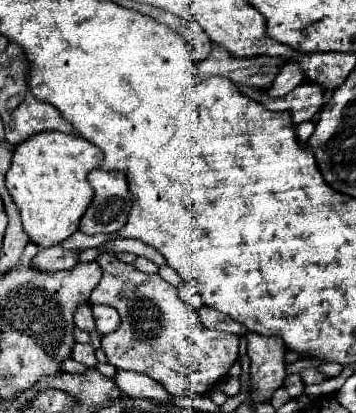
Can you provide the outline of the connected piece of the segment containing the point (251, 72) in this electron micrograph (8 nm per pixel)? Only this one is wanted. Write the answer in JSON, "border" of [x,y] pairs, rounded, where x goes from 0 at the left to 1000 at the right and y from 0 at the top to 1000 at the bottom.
{"border":[[[607,109],[596,128],[551,157],[556,191],[584,191],[596,182],[640,186],[657,201],[685,201],[725,215],[753,215],[758,201],[775,191],[781,172],[798,162],[798,143],[758,138],[758,133],[719,133],[663,143],[629,114]]]}

